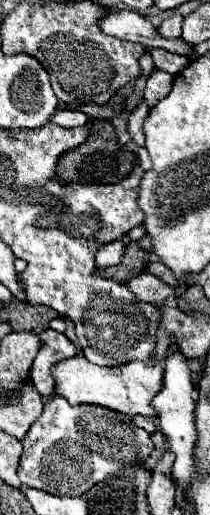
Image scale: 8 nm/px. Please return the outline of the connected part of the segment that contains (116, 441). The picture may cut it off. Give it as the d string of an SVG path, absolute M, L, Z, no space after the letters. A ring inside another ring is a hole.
M56 394L44 404L42 416L32 424L22 444L24 452L18 464L20 480L30 488L54 496L82 496L108 474L142 464L154 448L150 434L124 414L96 406L70 406L68 400Z

